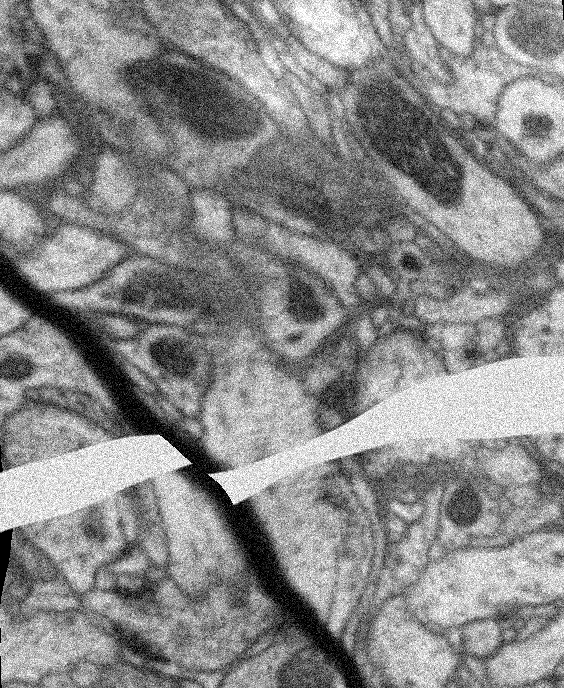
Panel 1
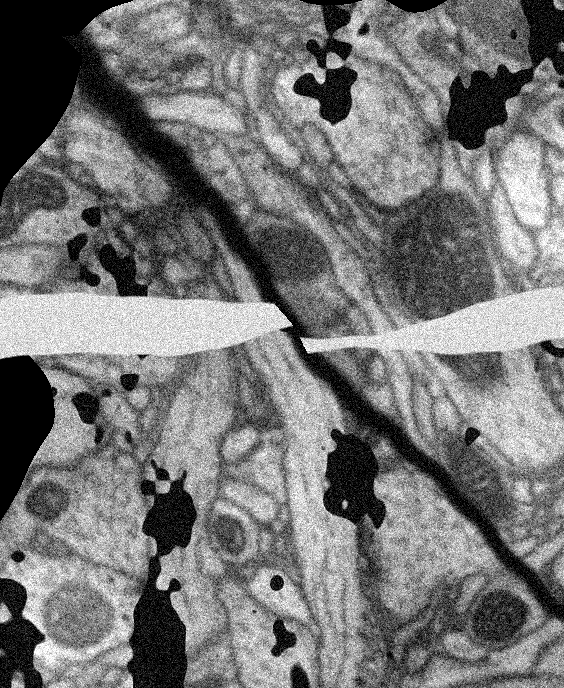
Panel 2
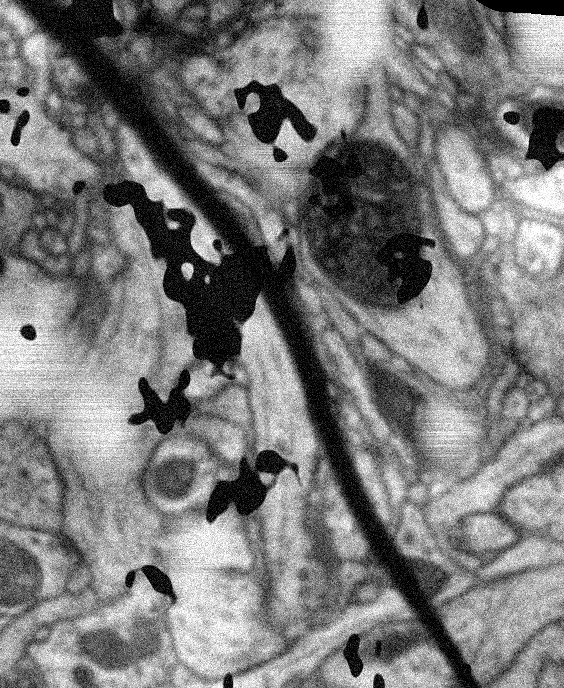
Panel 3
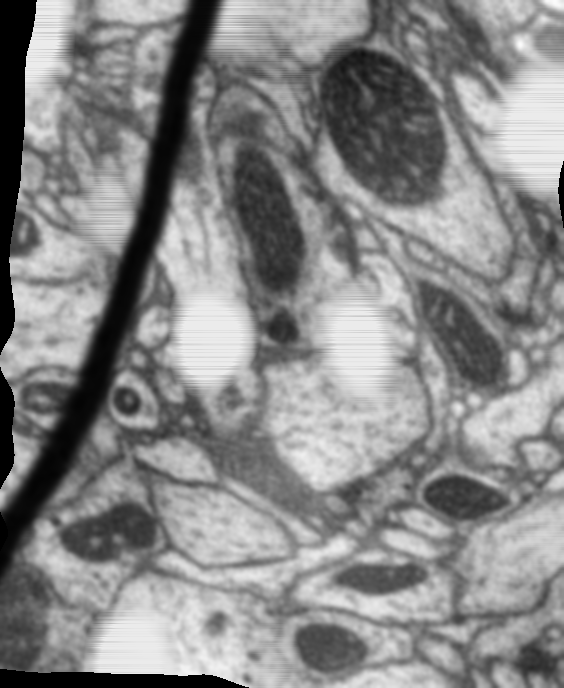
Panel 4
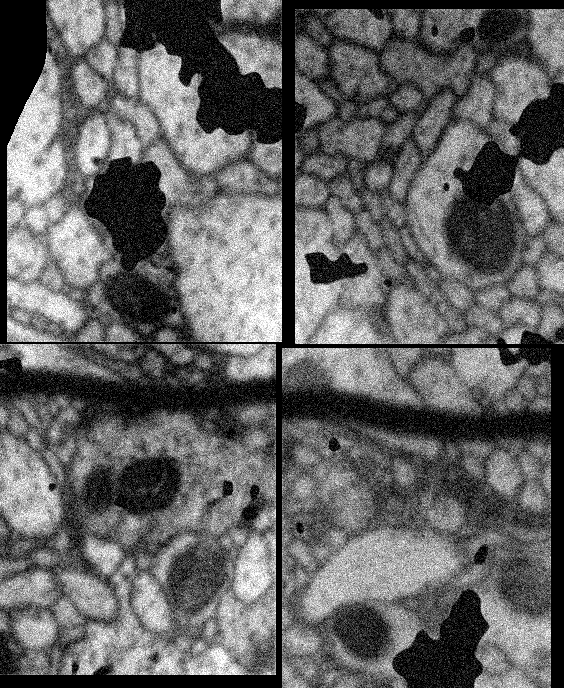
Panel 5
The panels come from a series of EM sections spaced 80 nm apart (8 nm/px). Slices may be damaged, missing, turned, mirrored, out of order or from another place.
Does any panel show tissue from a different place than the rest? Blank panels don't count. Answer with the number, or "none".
5

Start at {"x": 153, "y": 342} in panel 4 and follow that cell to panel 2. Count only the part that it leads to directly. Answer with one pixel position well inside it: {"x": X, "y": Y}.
{"x": 238, "y": 444}

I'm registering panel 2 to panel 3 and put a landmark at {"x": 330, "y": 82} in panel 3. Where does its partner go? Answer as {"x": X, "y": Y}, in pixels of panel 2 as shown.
{"x": 404, "y": 130}

